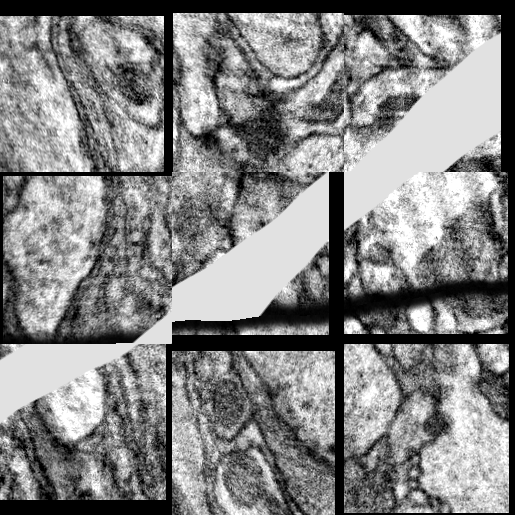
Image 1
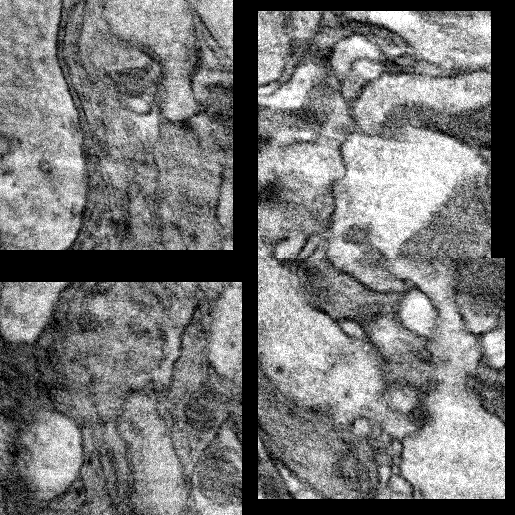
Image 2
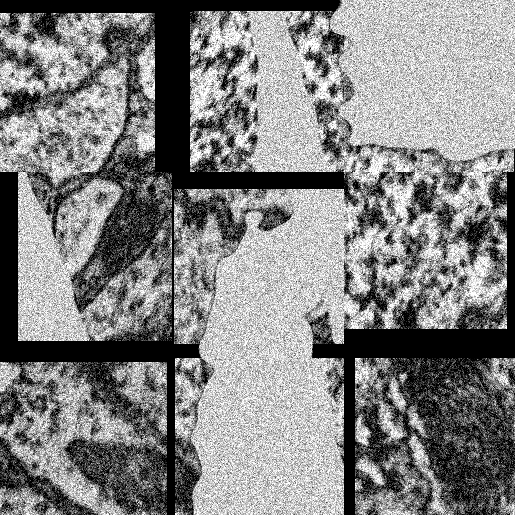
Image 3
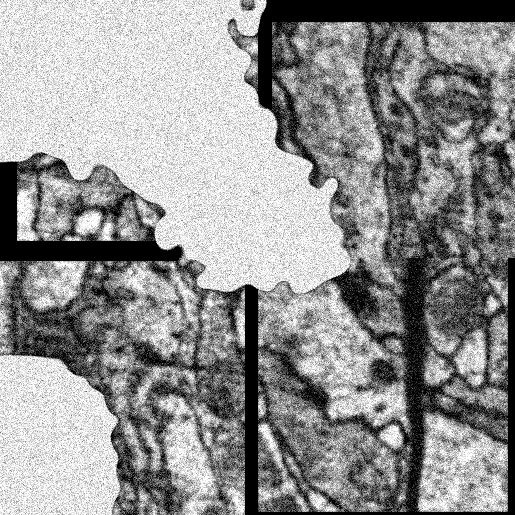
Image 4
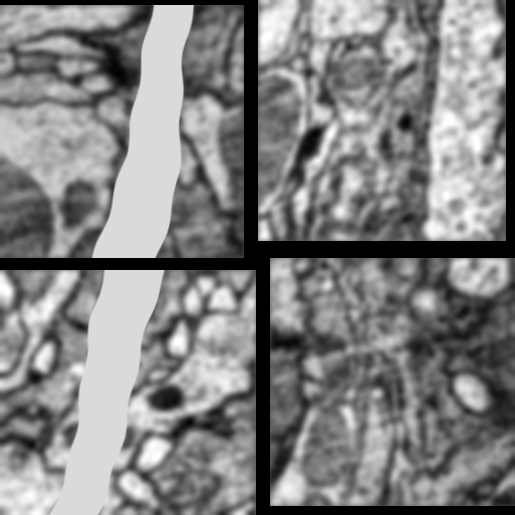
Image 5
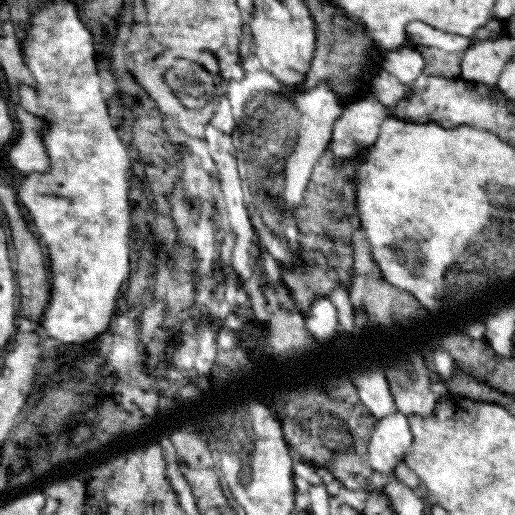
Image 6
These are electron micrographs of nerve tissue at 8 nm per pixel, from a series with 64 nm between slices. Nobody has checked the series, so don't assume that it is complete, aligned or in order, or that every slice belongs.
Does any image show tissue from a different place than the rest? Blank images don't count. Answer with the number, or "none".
3

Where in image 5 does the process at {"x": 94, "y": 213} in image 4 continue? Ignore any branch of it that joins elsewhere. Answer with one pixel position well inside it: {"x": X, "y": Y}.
{"x": 205, "y": 282}

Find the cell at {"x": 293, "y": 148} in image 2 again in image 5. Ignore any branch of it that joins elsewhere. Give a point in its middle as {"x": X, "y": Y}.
{"x": 187, "y": 168}

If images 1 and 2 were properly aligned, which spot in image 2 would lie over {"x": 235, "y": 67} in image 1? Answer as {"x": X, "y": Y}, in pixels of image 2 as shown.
{"x": 208, "y": 65}

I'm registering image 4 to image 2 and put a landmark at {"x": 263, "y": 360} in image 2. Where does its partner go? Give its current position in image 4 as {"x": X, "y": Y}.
{"x": 291, "y": 374}

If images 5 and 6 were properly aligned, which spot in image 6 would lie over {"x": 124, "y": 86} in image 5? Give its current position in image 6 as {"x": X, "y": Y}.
{"x": 361, "y": 87}

